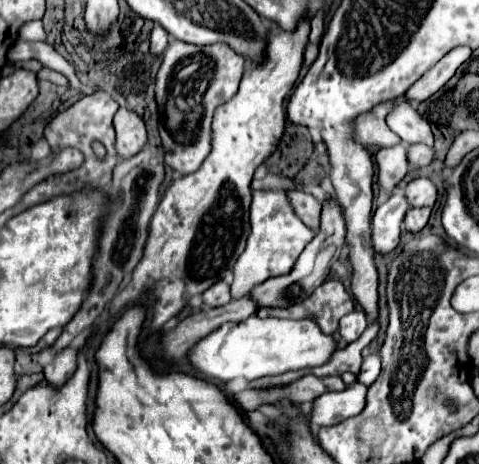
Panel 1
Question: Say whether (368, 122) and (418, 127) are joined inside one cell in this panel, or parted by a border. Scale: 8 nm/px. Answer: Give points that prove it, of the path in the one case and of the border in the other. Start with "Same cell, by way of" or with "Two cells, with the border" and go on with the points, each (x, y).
Two cells, with the border (402, 142), (402, 139), (391, 131), (391, 128), (387, 125), (386, 118), (390, 114), (390, 110), (398, 102), (406, 102)

